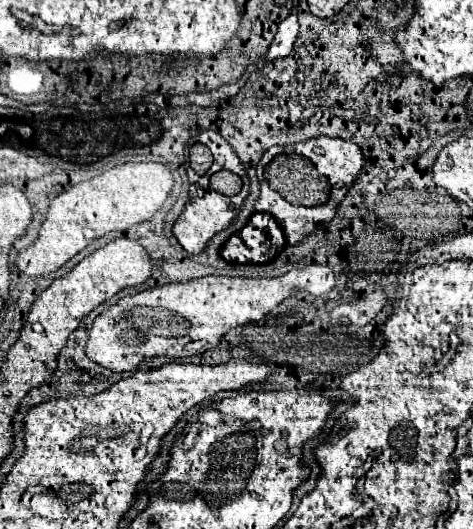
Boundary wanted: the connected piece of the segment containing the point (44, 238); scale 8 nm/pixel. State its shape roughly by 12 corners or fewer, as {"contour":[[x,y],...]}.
{"contour":[[124,163],[62,191],[18,269],[48,275],[150,221],[174,177]]}

